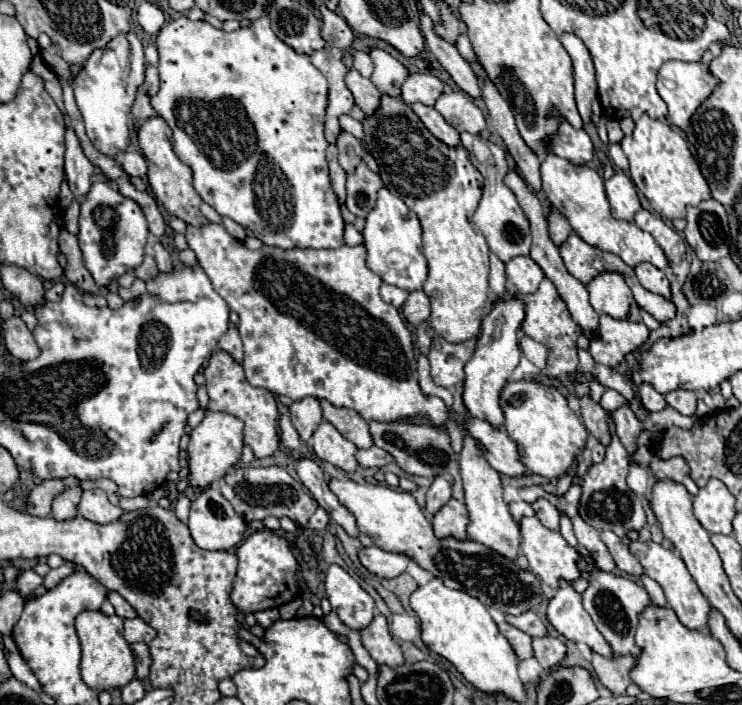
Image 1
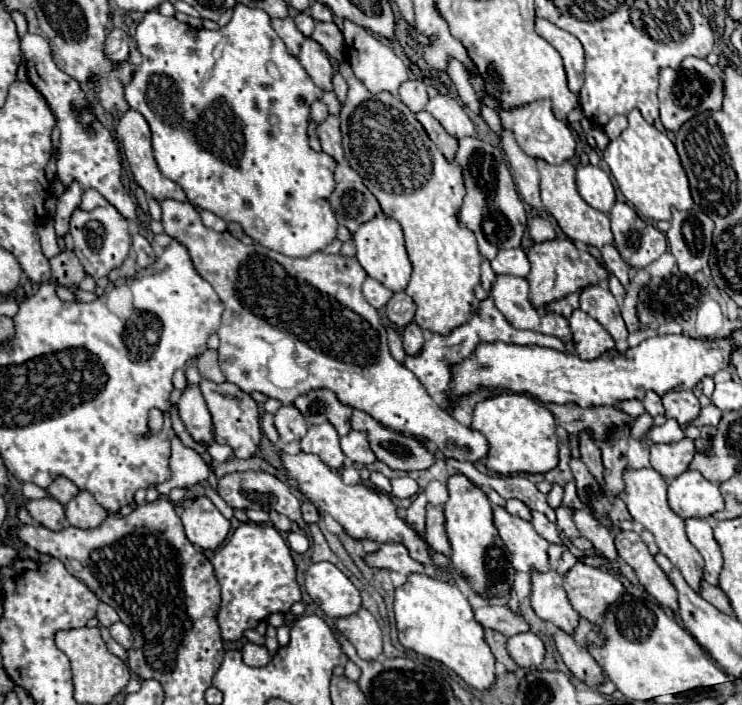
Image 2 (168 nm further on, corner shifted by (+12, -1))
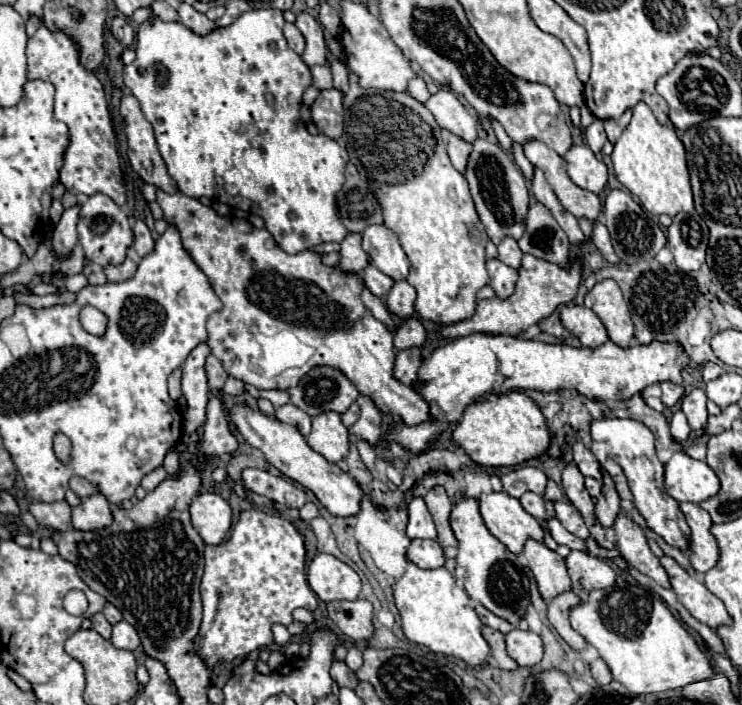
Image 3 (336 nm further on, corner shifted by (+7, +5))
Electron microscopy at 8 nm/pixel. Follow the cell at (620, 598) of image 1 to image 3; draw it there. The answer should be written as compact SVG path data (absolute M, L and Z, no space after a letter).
M573 550L567 556L567 570L571 576L571 584L573 584L573 592L585 602L585 598L589 598L589 592L595 588L609 588L615 584L615 570L611 568L609 562L601 560L601 558L593 558L585 552L577 552Z

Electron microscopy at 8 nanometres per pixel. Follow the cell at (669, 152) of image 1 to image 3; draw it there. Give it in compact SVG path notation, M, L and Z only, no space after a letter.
M639 102L633 108L633 118L629 126L623 130L621 138L615 142L611 160L617 180L639 200L639 204L647 212L655 216L659 214L675 216L679 212L693 210L693 194L683 142L677 138L675 130L655 120L645 102Z

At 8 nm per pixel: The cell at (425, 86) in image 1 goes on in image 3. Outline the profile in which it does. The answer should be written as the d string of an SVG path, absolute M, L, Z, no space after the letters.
M417 76L417 78L413 78L413 80L409 80L409 88L407 88L407 92L413 96L413 98L417 98L419 102L427 102L429 100L429 90L427 90L427 86L425 86L425 82Z

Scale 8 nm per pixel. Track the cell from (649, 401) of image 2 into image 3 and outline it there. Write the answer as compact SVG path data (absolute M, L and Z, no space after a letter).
M661 382L659 388L661 388L661 402L663 402L667 408L673 408L673 406L681 400L681 396L683 396L683 392L685 392L683 386L673 384L673 382Z

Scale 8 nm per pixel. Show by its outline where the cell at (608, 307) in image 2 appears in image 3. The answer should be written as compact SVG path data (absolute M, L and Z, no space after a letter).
M597 282L597 286L593 286L593 290L589 290L589 294L585 296L585 306L599 316L609 332L609 340L613 340L621 348L627 348L631 344L633 322L617 282Z

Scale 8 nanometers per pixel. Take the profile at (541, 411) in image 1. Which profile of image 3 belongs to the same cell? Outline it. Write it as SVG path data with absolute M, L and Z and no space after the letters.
M507 392L469 404L463 420L453 432L453 440L467 450L473 462L481 466L517 466L539 458L551 446L551 432L541 408L523 392Z

